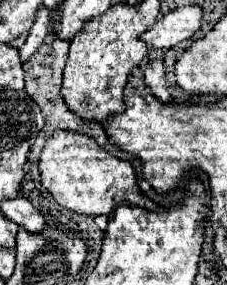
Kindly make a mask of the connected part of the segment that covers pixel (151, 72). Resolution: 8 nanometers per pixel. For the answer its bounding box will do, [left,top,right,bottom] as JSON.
[145,59,171,103]

